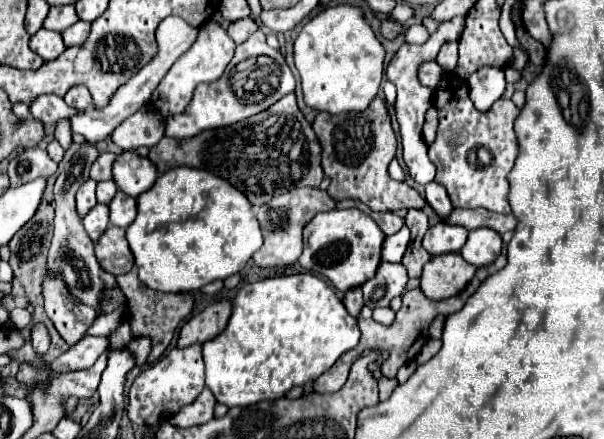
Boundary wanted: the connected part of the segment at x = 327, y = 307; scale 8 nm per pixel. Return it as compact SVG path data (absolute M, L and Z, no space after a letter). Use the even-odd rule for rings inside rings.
M291 274L265 278L255 284L243 284L233 300L233 314L227 328L213 340L203 344L207 388L219 404L229 408L249 406L261 400L283 398L293 386L305 386L327 372L343 352L359 342L357 320L347 312L343 302L315 274Z

